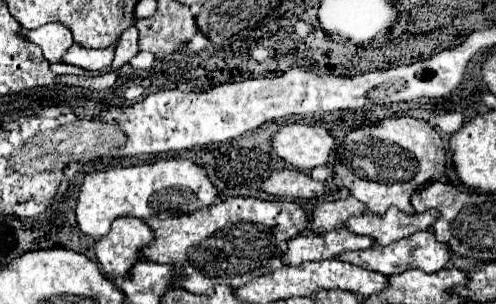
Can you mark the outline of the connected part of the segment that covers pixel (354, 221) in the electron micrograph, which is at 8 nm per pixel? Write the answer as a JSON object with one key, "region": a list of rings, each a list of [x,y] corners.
{"region":[[[389,207],[387,213],[365,213],[359,217],[351,217],[345,227],[359,235],[373,237],[379,245],[395,243],[397,239],[405,239],[417,231],[431,229],[431,225],[437,219],[437,211],[425,211],[425,213],[413,213],[405,215],[397,207]]]}

